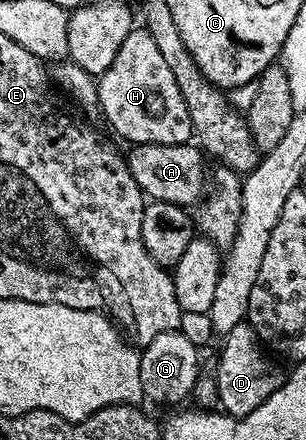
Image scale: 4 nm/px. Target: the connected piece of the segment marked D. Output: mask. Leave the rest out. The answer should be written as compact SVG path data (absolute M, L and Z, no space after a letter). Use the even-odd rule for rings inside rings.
M245 322L234 326L234 330L226 333L223 340L224 345L220 348L220 361L214 369L220 399L219 407L227 415L242 418L258 406L262 406L262 402L266 402L266 398L270 398L270 394L274 394L274 390L280 388L282 371L280 372L279 366L275 364L277 361L261 347L260 340L256 337L251 324Z

